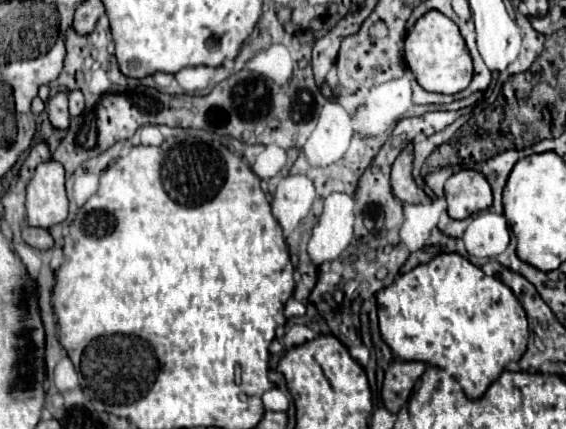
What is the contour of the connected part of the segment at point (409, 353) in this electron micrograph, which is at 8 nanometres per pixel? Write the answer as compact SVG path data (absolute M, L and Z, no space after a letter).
M439 254L427 264L419 264L407 274L401 274L391 286L377 292L379 306L379 330L385 344L401 360L417 360L447 370L465 390L469 400L481 398L485 390L499 378L509 362L523 356L529 338L529 326L525 310L509 286L499 278L483 274L459 254Z

